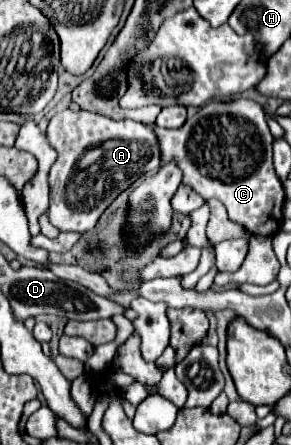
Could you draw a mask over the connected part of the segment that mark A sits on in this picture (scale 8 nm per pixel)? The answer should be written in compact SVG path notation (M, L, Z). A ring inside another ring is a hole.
M87 110L55 114L47 126L47 140L59 158L49 170L49 222L59 230L87 232L105 208L139 176L161 164L155 124L137 120L111 120Z

